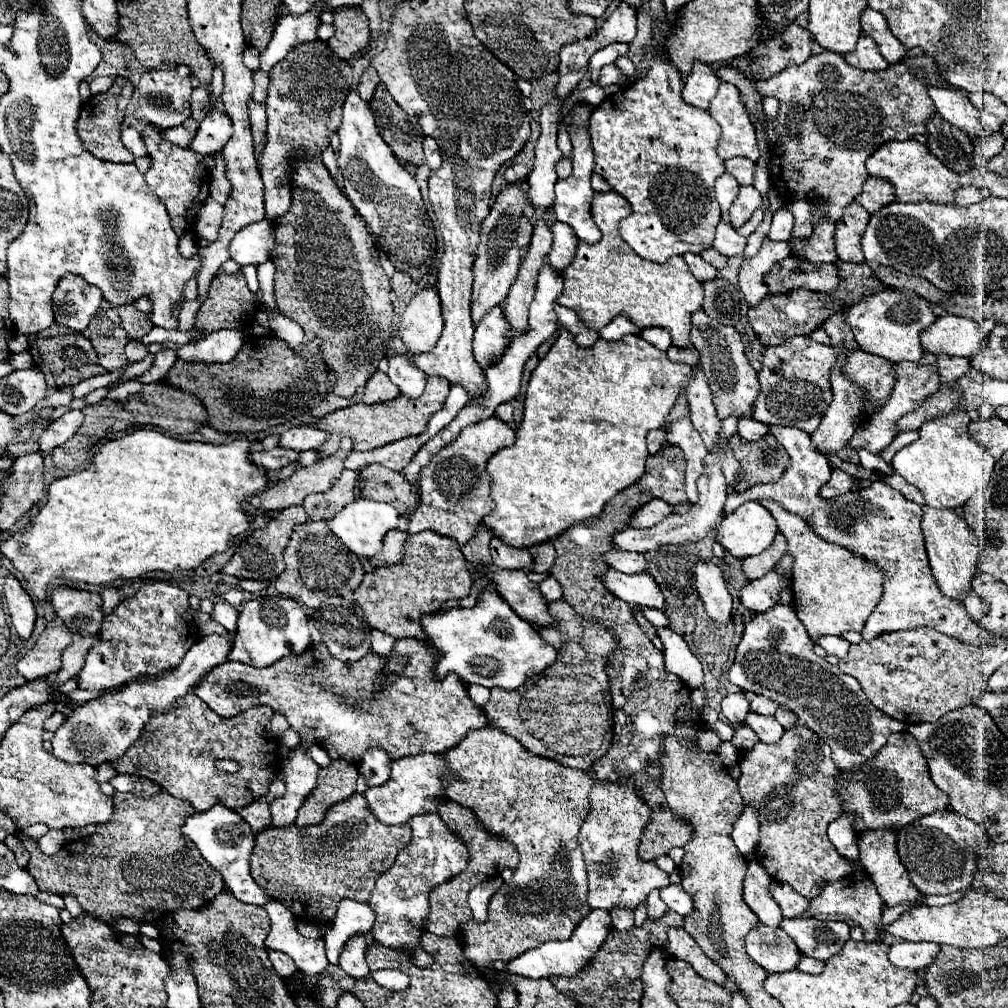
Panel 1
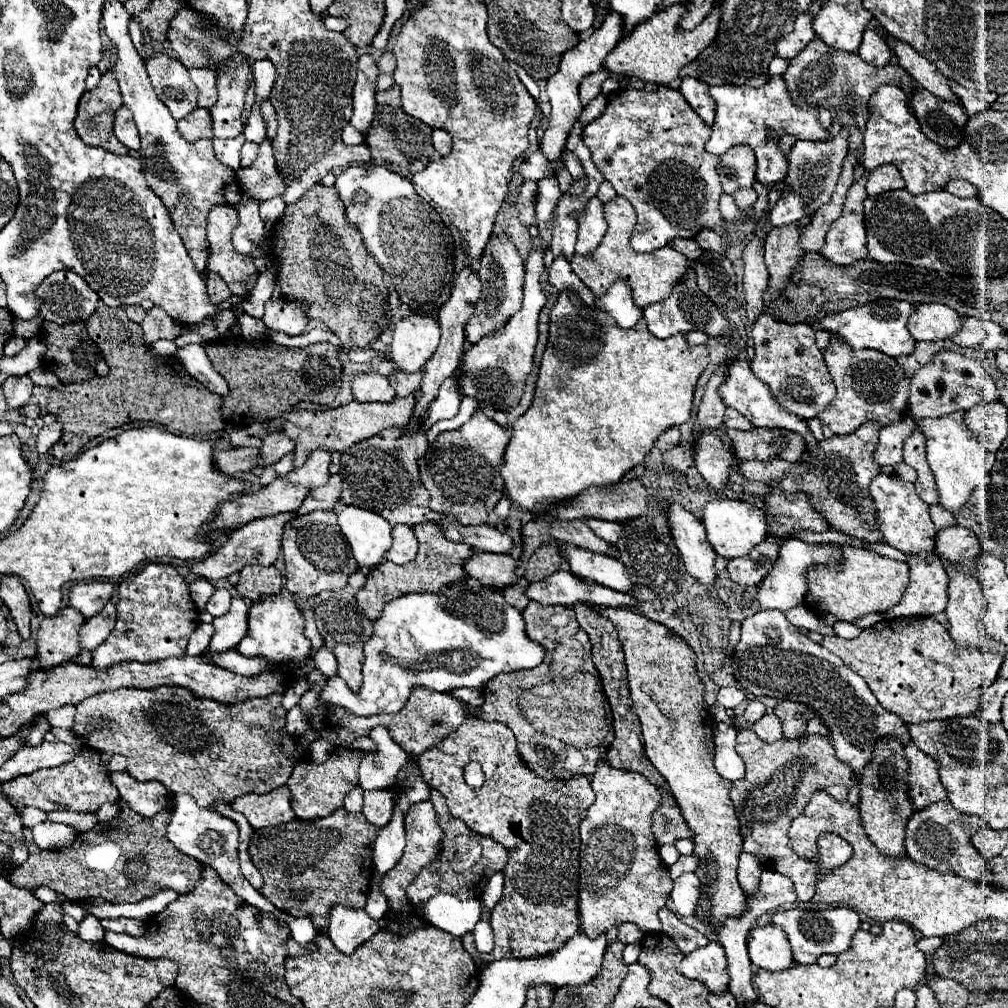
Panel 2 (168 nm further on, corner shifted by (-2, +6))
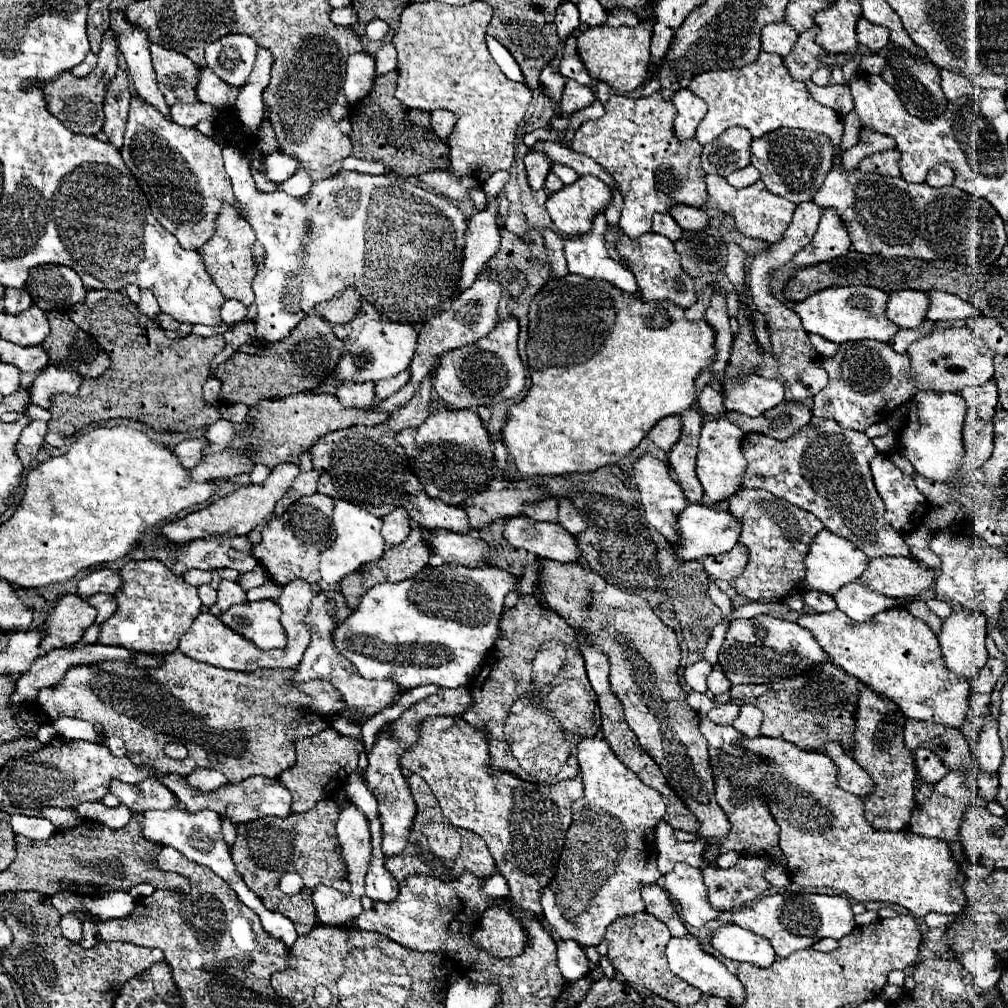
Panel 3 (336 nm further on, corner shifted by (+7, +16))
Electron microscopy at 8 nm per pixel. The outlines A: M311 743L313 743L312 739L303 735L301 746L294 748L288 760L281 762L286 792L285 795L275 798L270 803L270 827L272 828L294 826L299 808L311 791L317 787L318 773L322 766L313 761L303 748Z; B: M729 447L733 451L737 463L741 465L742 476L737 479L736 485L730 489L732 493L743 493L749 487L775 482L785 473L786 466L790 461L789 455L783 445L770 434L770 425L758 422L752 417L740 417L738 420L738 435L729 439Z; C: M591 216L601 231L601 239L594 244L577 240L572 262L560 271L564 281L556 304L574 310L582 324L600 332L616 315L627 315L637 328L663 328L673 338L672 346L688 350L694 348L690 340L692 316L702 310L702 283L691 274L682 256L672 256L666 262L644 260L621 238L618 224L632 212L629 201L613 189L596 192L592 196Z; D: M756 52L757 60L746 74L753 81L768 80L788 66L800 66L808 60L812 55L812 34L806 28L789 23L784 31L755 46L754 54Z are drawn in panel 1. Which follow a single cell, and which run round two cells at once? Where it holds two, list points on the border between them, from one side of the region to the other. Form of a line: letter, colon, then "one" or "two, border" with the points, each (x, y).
A: one
B: two, border (769, 434), (765, 434), (754, 441), (749, 441), (738, 435)
C: one
D: one

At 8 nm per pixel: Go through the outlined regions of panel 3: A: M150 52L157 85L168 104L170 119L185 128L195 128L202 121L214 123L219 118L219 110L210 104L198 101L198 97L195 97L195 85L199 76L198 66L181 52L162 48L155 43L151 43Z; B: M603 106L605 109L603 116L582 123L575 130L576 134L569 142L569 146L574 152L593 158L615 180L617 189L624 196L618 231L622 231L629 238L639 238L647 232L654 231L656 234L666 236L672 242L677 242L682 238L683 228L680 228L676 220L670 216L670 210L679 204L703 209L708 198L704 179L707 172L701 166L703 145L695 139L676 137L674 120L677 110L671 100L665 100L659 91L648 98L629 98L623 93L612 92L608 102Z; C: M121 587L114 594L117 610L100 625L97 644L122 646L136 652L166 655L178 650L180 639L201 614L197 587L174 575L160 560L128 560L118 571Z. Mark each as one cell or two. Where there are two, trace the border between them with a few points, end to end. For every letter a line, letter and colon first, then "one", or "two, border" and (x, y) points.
A: two, border (198, 101), (174, 103), (169, 107)
B: two, border (669, 213), (657, 212), (652, 217), (651, 230)
C: one

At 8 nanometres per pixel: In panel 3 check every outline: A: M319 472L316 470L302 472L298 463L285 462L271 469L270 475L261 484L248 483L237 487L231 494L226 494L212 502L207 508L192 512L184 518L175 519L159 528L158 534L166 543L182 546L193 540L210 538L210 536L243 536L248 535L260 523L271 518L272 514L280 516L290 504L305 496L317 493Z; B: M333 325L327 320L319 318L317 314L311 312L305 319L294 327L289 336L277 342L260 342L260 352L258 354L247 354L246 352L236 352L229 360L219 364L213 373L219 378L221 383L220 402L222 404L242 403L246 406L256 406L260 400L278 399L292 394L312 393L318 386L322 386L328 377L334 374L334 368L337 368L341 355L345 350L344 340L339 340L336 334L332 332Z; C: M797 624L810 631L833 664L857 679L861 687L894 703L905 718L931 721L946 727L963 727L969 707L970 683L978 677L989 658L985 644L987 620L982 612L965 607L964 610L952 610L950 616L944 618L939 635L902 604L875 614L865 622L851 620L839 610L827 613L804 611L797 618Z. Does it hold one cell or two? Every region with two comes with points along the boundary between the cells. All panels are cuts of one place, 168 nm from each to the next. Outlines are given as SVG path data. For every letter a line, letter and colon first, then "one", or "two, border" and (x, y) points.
A: two, border (302, 472), (276, 502), (274, 512)
B: one
C: two, border (938, 635), (937, 639), (945, 665), (954, 673), (964, 675), (970, 681)

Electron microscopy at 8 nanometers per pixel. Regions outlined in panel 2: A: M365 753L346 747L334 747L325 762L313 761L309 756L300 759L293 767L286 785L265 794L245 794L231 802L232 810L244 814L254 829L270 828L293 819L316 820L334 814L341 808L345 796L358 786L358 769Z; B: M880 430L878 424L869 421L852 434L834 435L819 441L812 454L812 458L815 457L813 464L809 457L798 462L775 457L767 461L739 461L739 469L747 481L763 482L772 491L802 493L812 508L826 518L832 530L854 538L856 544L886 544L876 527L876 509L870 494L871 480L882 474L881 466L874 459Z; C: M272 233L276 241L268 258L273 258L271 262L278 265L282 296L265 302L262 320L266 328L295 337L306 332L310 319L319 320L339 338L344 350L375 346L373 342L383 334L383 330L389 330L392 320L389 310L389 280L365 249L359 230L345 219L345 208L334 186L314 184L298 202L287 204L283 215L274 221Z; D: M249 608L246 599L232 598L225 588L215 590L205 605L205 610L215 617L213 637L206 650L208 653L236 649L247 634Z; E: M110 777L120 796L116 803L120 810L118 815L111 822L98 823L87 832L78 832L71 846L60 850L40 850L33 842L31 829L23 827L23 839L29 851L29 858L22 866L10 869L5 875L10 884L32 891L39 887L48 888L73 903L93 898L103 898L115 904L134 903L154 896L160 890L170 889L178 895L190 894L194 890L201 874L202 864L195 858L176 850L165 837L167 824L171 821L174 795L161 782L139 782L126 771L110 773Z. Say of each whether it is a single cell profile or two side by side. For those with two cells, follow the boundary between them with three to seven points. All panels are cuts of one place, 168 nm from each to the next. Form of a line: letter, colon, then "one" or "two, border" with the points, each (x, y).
A: two, border (286, 784), (291, 792), (290, 803), (296, 818)
B: one
C: two, border (282, 295), (287, 298), (299, 298), (303, 301), (306, 305), (306, 315), (309, 319)
D: two, border (232, 598), (227, 611), (215, 617)
E: two, border (119, 799), (144, 817), (151, 817), (162, 810), (171, 810)

